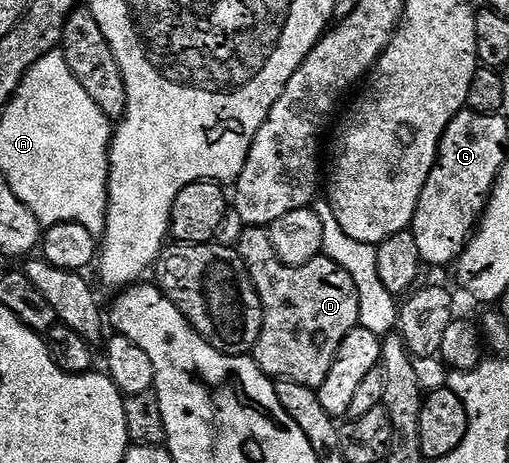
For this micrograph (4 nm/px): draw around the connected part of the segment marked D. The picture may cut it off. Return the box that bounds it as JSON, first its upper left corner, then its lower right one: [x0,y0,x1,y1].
[237,226,359,390]

